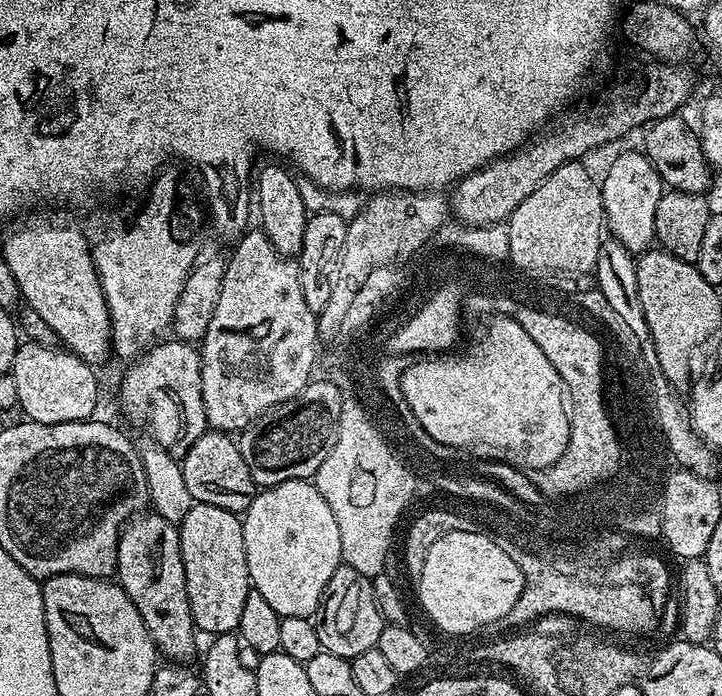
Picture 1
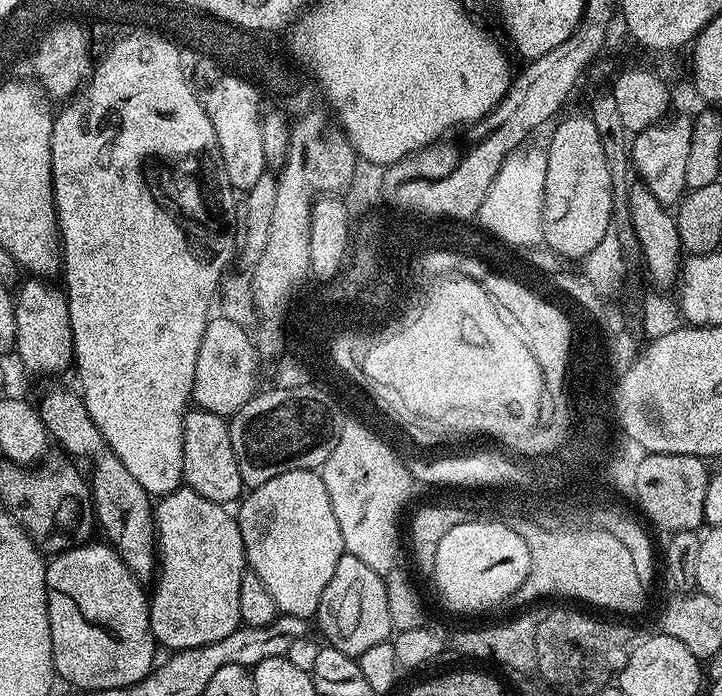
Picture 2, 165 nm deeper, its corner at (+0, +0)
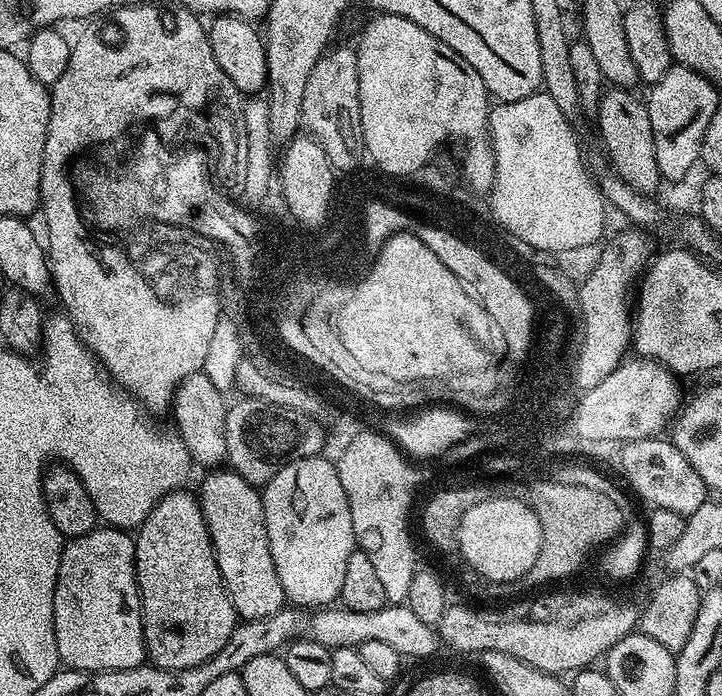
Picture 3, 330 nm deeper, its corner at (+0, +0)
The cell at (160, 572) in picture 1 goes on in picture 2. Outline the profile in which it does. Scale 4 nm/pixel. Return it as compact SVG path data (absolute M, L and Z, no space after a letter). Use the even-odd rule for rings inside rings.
M52 388L38 400L42 422L48 428L49 437L55 443L57 440L69 457L81 456L88 460L92 467L92 507L99 527L104 527L104 532L108 535L105 536L107 543L116 549L137 580L151 581L158 568L153 497L148 495L145 488L138 486L134 474L130 474L130 470L126 470L126 466L122 466L120 459L112 453L112 447L102 438L98 426L94 426L83 396L73 389L72 392L68 388Z

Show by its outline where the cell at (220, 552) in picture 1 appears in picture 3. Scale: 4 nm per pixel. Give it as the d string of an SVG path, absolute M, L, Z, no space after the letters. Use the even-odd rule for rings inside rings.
M185 490L166 494L150 510L135 533L136 541L136 584L140 587L140 611L144 618L144 647L146 656L158 668L186 670L190 666L202 666L222 646L235 630L238 617L224 589L222 574L214 558L206 518L200 509L200 501Z

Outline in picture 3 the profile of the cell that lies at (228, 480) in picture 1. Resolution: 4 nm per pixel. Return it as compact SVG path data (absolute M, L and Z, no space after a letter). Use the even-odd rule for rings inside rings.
M201 370L182 378L172 396L170 413L176 419L175 431L182 438L193 465L201 464L204 470L212 470L223 465L228 459L226 454L226 414L228 404L225 393L210 382L207 372ZM225 399L225 400L224 400Z

